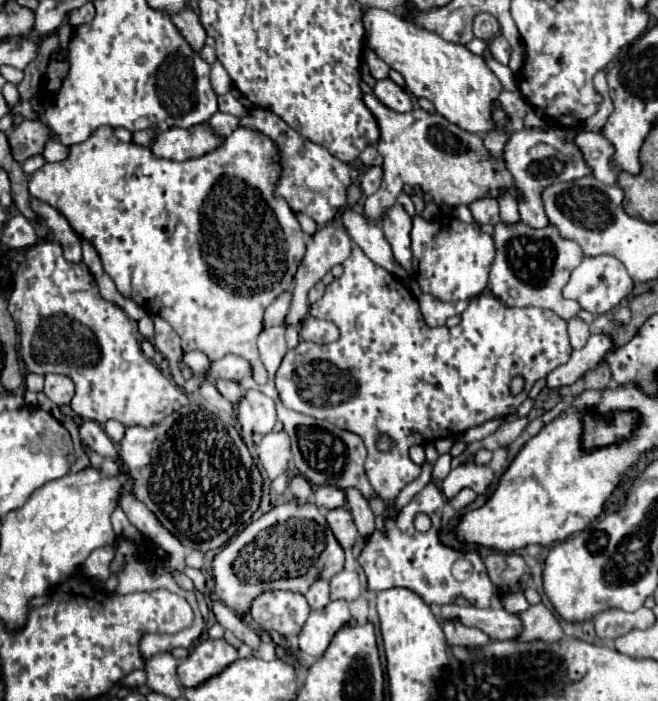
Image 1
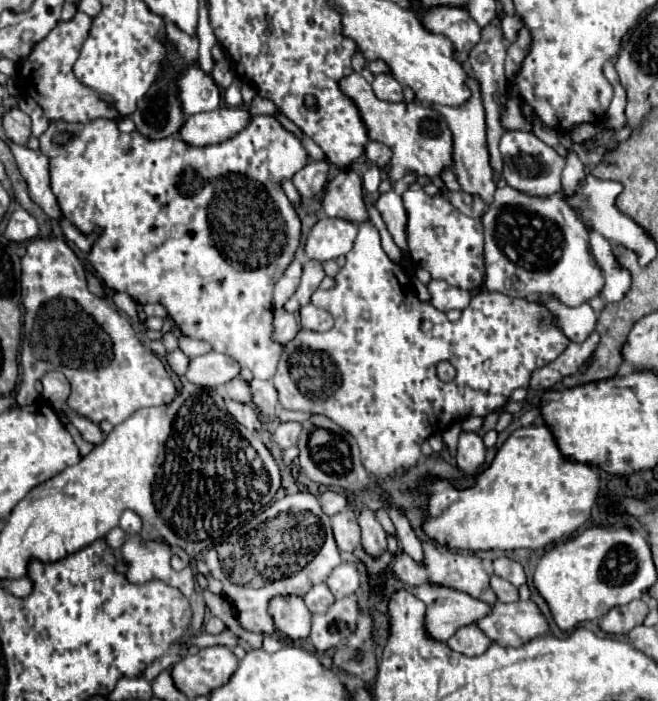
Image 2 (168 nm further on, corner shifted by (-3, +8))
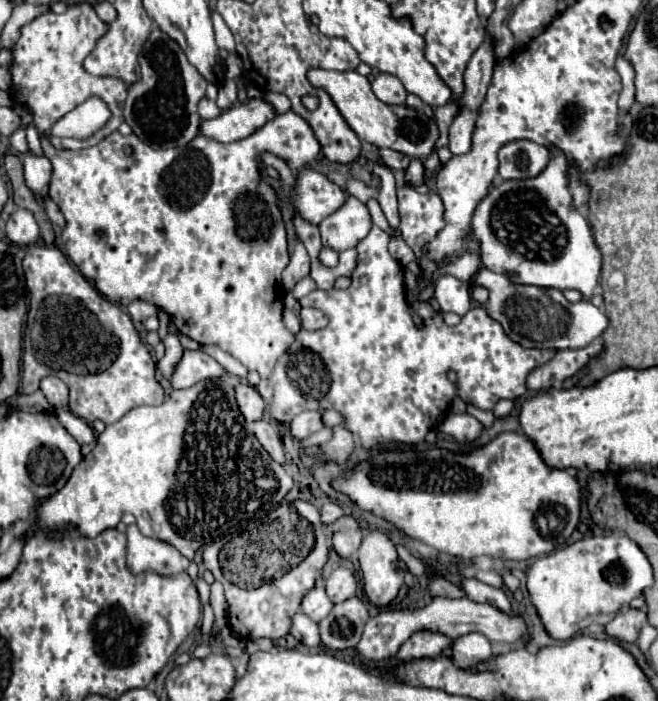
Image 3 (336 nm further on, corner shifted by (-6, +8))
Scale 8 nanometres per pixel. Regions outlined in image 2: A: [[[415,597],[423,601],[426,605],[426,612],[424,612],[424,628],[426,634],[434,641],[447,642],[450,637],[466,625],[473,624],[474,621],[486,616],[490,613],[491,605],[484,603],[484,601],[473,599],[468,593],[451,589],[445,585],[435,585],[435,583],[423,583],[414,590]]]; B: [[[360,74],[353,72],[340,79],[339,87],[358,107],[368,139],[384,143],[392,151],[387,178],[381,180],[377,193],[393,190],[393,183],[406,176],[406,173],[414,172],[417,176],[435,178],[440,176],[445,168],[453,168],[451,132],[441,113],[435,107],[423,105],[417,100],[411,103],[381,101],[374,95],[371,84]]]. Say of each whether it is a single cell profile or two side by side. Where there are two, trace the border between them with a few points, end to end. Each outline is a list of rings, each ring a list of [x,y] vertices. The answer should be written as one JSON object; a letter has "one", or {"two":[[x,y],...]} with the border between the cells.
{"A":"one","B":"one"}

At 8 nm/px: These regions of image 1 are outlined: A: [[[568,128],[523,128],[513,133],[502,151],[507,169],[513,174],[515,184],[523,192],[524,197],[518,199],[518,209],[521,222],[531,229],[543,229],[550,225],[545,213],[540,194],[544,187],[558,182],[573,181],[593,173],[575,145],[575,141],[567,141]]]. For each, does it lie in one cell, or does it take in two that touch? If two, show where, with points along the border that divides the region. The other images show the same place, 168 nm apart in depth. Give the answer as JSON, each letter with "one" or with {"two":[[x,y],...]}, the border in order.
{"A":"one"}

